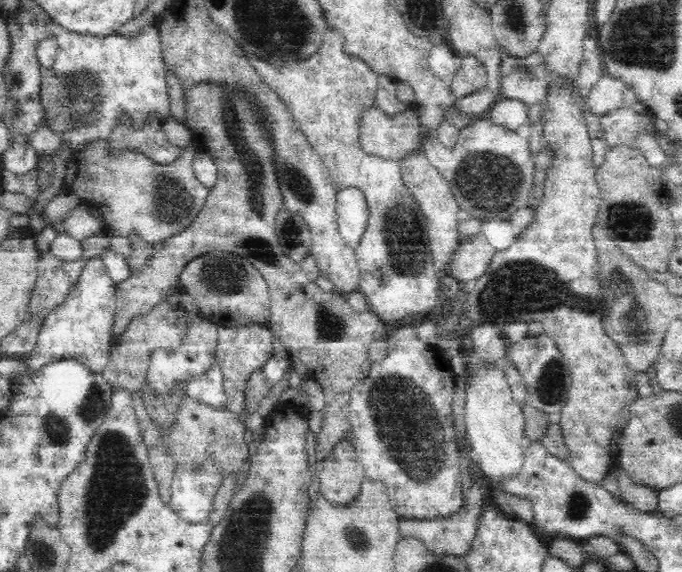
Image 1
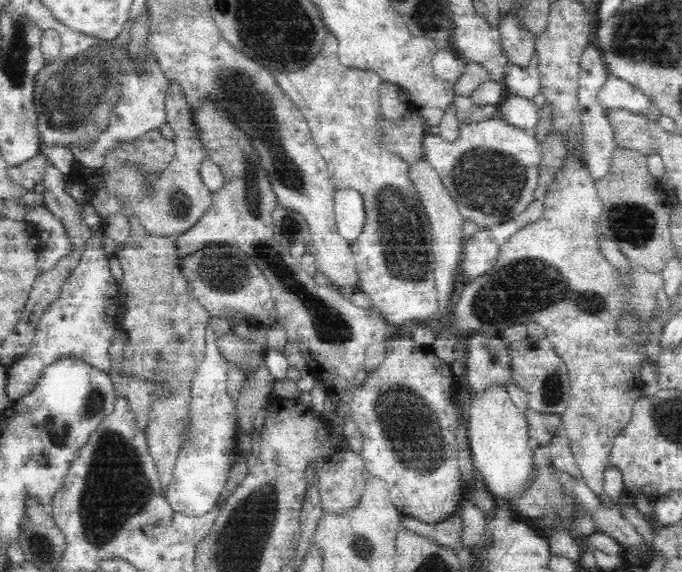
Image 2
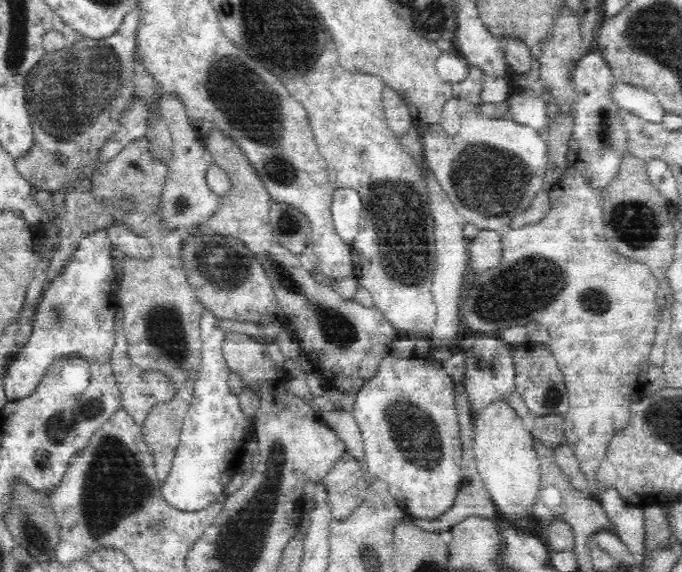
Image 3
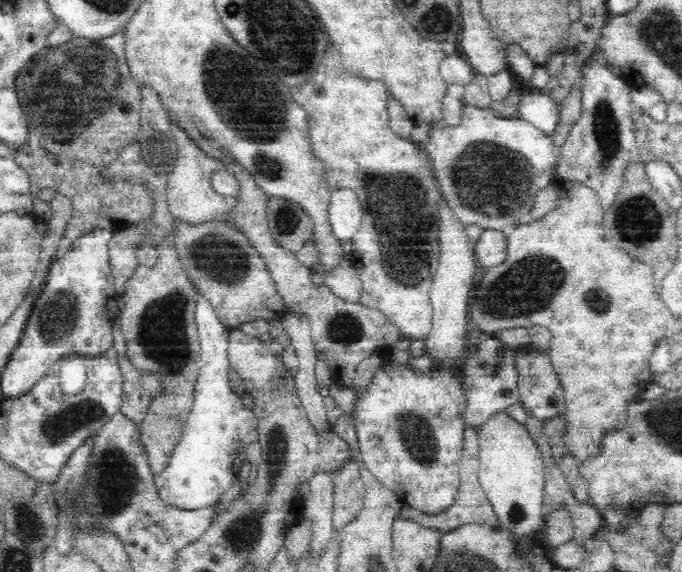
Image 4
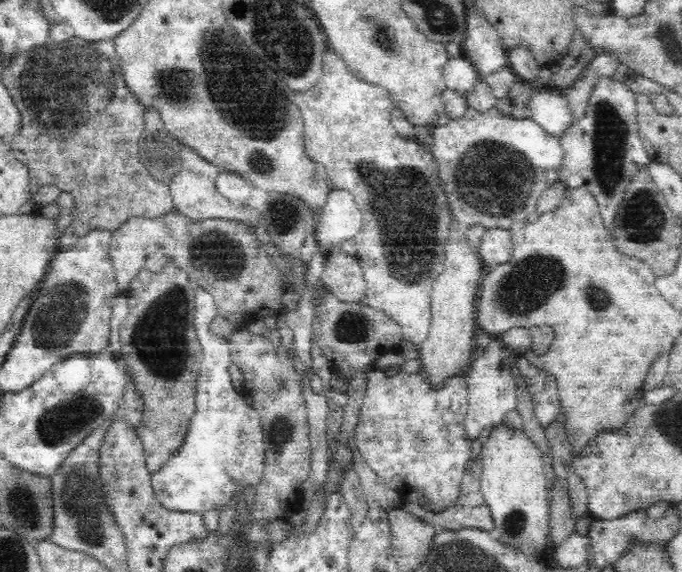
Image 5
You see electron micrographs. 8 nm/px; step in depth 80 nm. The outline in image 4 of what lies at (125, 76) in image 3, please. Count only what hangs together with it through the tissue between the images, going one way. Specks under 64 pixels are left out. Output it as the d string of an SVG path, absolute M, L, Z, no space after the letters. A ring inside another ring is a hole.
M122 31L100 40L72 37L58 44L46 43L18 66L12 74L12 87L26 125L26 138L16 142L12 152L16 162L29 174L32 194L51 187L71 199L72 220L68 221L66 232L58 242L57 254L70 250L71 244L87 232L95 229L112 232L122 229L128 222L147 221L153 218L162 201L166 201L167 206L166 193L158 192L157 186L138 172L111 170L111 164L126 148L137 145L141 129L142 94L128 75L122 53Z

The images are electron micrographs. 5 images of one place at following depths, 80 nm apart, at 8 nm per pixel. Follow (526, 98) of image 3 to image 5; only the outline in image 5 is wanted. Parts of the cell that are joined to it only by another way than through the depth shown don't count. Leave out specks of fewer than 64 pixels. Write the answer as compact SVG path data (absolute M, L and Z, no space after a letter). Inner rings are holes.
M544 88L533 96L532 119L539 122L546 132L564 136L577 125L565 92Z

